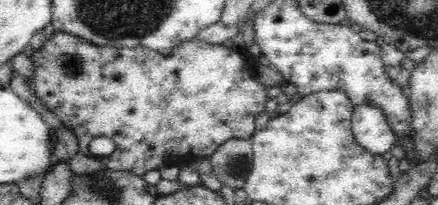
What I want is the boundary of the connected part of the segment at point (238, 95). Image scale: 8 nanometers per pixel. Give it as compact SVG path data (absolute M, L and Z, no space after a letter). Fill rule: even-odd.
M53 32L53 36L49 40L43 42L43 46L39 50L33 50L31 55L31 63L33 63L33 76L29 80L29 88L41 100L41 103L51 110L53 114L57 114L57 118L77 137L79 141L79 153L83 156L97 160L103 164L109 171L127 171L142 177L151 170L159 170L164 165L183 158L183 156L207 156L210 158L221 144L231 139L251 139L255 130L255 119L261 112L265 111L265 102L267 102L268 87L257 82L257 74L253 76L247 68L247 62L243 60L243 50L235 47L225 47L224 45L207 43L200 39L193 39L173 48L169 54L159 53L157 51L145 47L133 48L113 48L108 46L97 46L88 40L83 40L75 35L67 35L65 32ZM97 137L108 137L113 140L116 150L109 157L100 158L94 156L89 151L90 142Z

